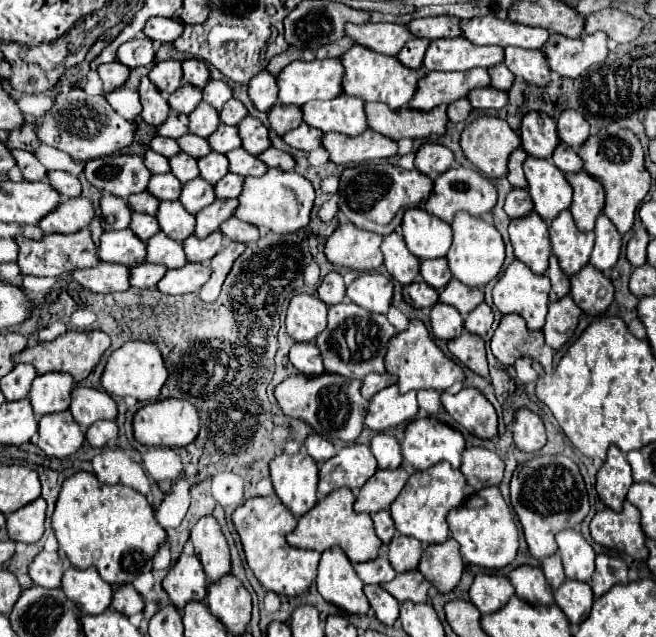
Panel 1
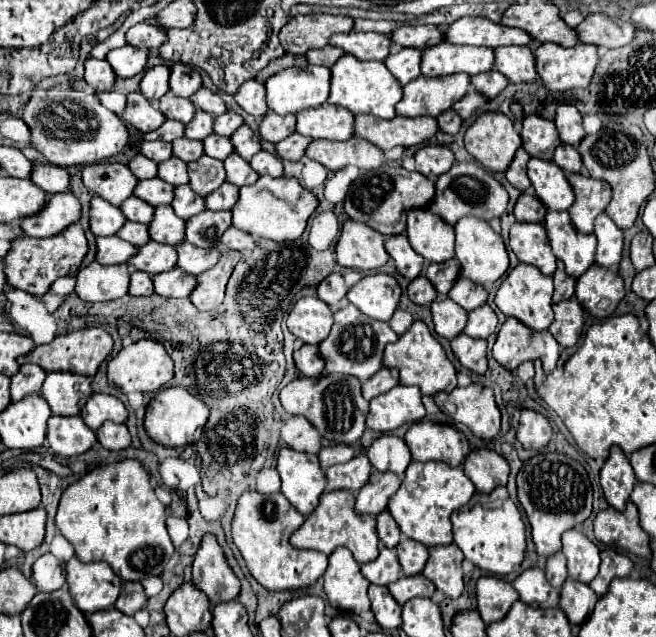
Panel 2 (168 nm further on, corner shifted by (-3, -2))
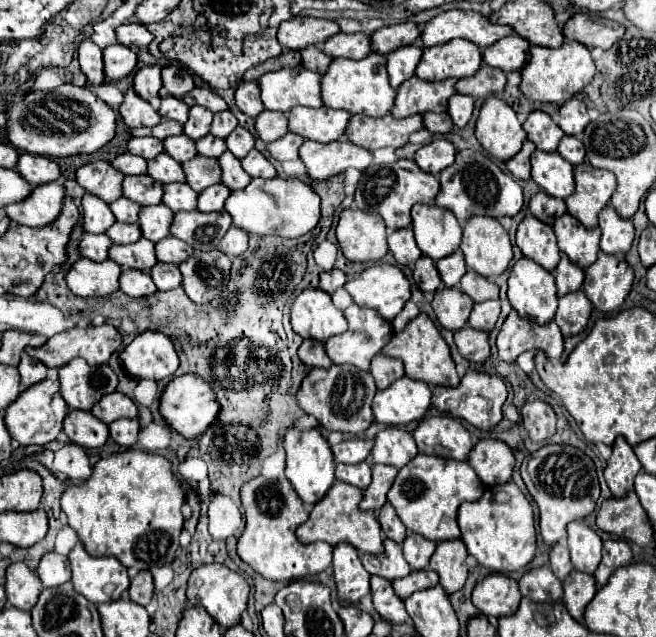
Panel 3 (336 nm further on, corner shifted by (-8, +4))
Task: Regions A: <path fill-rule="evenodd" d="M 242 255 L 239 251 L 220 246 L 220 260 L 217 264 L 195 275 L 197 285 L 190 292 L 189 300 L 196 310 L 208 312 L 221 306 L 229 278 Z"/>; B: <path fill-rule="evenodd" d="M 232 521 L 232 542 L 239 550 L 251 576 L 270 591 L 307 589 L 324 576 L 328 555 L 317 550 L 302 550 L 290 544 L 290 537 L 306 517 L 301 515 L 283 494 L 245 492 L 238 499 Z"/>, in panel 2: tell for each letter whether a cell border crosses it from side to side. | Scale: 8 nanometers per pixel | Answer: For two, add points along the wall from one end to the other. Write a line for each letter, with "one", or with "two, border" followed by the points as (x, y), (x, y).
A: one
B: one

